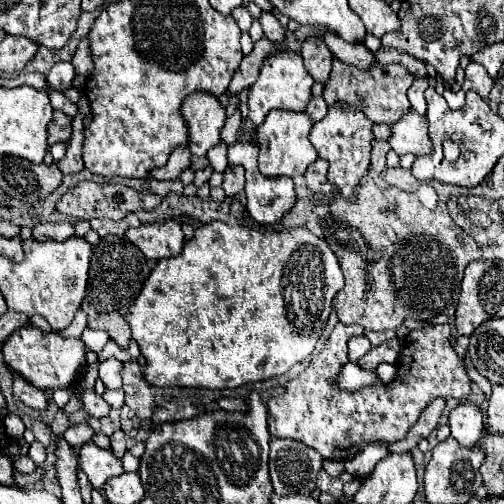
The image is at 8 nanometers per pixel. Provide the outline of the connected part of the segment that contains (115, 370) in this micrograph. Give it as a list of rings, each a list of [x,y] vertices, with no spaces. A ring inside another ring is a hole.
[[[108,358],[100,364],[98,368],[98,378],[104,382],[104,386],[108,390],[118,390],[120,388],[120,368],[124,364],[120,360],[114,360],[114,358]]]

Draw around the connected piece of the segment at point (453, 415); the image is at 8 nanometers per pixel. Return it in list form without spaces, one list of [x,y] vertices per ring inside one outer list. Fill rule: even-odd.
[[[462,402],[450,412],[450,430],[452,438],[458,440],[462,448],[474,448],[484,432],[482,412],[476,404]]]

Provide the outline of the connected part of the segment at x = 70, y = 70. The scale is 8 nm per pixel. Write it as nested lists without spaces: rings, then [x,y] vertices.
[[[58,62],[54,64],[48,74],[46,74],[46,84],[48,88],[52,90],[68,90],[70,84],[72,84],[72,78],[74,78],[74,66],[72,62]]]

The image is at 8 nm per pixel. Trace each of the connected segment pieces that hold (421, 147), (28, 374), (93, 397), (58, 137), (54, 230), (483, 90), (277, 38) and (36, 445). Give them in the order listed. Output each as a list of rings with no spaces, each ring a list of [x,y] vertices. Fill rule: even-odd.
[[[408,112],[400,122],[392,124],[390,146],[398,156],[404,154],[432,154],[432,142],[428,136],[428,120],[416,112]]]
[[[34,326],[16,328],[2,344],[4,364],[12,374],[22,376],[26,382],[40,390],[74,388],[86,370],[86,348],[80,338],[62,338],[56,332],[42,332]]]
[[[94,390],[82,392],[82,402],[84,402],[84,410],[94,418],[104,418],[110,414],[110,406],[102,396],[94,394]]]
[[[54,110],[54,116],[48,124],[48,148],[56,142],[64,142],[66,138],[70,138],[70,132],[72,132],[72,120],[66,114]]]
[[[70,220],[64,222],[54,222],[54,224],[40,224],[32,230],[34,238],[38,242],[48,240],[68,240],[70,236],[74,236],[74,224]]]
[[[470,62],[466,66],[466,78],[464,78],[464,84],[462,84],[462,94],[466,94],[468,90],[476,90],[482,98],[488,98],[492,86],[494,86],[494,80],[488,76],[486,68],[476,64],[476,62]]]
[[[262,12],[260,16],[260,24],[262,24],[262,30],[264,30],[264,36],[274,42],[274,44],[282,44],[284,38],[286,38],[286,30],[280,26],[280,22],[274,18],[274,14],[268,14],[268,12]]]
[[[38,441],[32,442],[29,447],[28,455],[32,456],[32,460],[37,466],[40,466],[40,464],[43,464],[46,460],[46,448]]]

